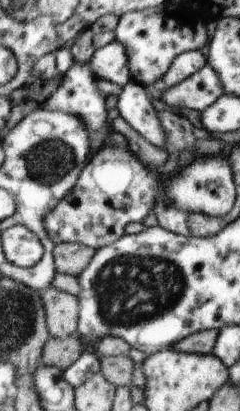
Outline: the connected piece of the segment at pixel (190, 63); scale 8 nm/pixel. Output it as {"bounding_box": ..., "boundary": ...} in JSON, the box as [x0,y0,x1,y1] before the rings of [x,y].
{"bounding_box":[145,50,206,98],"boundary":[[[199,50],[184,51],[171,62],[169,69],[157,81],[154,81],[150,86],[145,86],[145,88],[152,97],[158,98],[165,88],[183,81],[205,63],[206,59]]]}

